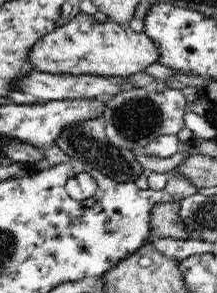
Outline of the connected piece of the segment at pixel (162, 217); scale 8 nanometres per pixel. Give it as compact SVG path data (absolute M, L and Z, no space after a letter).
M158 203L150 213L150 233L158 238L192 240L186 225L182 224L178 203Z

